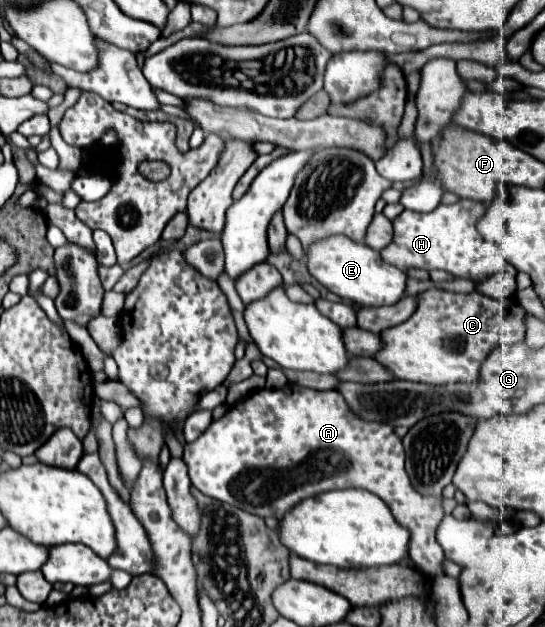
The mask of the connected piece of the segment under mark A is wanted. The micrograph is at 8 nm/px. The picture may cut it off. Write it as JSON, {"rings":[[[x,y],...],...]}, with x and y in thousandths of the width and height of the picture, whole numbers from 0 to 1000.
{"rings":[[[547,612],[510,622],[470,622],[462,632],[455,632],[455,638],[440,638],[404,670],[393,670],[363,702],[341,708],[338,737],[345,740],[352,772],[371,788],[389,791],[404,801],[429,804],[477,826],[517,826],[521,817],[547,804],[554,794],[569,794],[587,785],[617,778],[675,781],[705,797],[734,839],[745,839],[752,845],[752,890],[760,900],[793,922],[811,919],[807,900],[815,893],[815,880],[800,864],[800,842],[815,823],[811,794],[774,791],[752,775],[749,756],[741,750],[738,702],[708,676],[664,673],[635,648],[631,635],[617,622],[572,622]]]}

